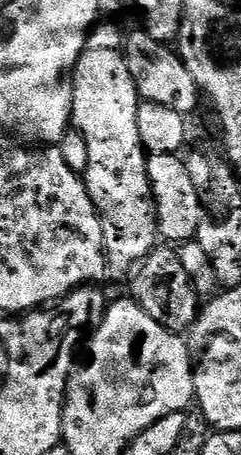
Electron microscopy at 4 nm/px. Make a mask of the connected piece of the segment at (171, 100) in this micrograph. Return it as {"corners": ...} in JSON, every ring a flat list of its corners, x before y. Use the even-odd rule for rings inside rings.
{"corners":[[136,28,132,34,126,35,123,55,125,64,129,64,129,76,133,76,133,84,142,101,173,108,173,112,184,116,191,116,198,108,199,102,201,103,199,86,190,75,189,68,185,68,178,53,170,45,153,40,153,36,149,36,146,30]]}

